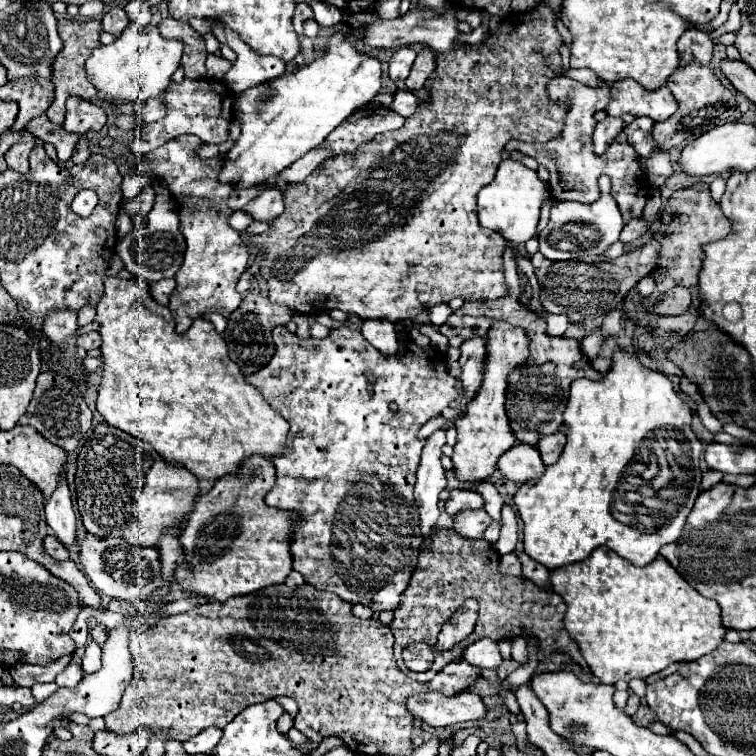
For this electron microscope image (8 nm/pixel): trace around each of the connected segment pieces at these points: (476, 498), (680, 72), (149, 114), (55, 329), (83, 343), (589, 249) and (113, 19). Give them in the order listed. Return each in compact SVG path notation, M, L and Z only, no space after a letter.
M450 490L450 498L444 502L444 508L450 514L450 518L454 518L462 510L472 510L482 506L484 506L482 496L472 490Z
M690 62L678 68L672 74L672 78L668 78L666 86L672 90L674 98L678 100L678 110L668 120L654 124L652 138L658 142L662 152L672 150L674 146L688 144L690 140L704 134L704 130L710 130L712 126L726 124L732 120L732 114L736 110L736 98L732 90L722 84L722 80L714 74L710 66L704 66L700 62Z
M152 98L152 102L146 102L142 106L142 118L140 124L150 124L150 122L158 122L160 118L164 118L164 104L160 102L160 98Z
M54 308L46 320L44 320L44 326L42 326L42 332L52 338L52 342L56 342L56 346L62 346L72 332L78 330L78 324L76 324L76 312L72 310L60 310L60 308Z
M88 332L88 334L82 334L76 338L76 344L84 350L90 350L90 348L100 348L102 344L102 338L100 338L100 332Z
M602 194L592 204L580 202L554 202L548 226L538 234L540 252L548 260L580 260L590 254L602 254L612 242L618 240L624 228L622 214L610 194Z
M112 6L106 14L104 14L104 18L102 18L102 28L104 28L104 32L110 32L110 34L114 34L114 36L118 36L126 26L128 26L128 14L126 14L126 10L122 8L122 6Z

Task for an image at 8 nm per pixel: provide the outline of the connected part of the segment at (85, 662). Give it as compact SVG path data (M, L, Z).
M90 642L90 644L86 646L86 654L84 654L84 658L82 658L82 670L84 670L86 674L92 674L92 672L96 672L98 668L100 668L100 646L94 644L94 642Z

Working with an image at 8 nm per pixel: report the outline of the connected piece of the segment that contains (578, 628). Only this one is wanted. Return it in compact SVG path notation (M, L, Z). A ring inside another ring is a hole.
M602 546L586 560L550 572L550 578L554 592L568 604L564 628L580 642L584 660L602 684L616 684L618 680L630 682L632 678L644 680L662 672L672 662L694 662L724 642L726 628L720 618L718 602L696 594L696 590L692 590L692 586L688 586L688 582L684 582L684 578L668 566L668 562L664 562L664 558L656 558L648 566L636 568Z

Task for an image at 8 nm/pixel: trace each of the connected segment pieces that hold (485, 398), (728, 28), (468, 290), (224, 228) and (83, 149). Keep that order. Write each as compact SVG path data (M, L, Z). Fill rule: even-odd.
M494 322L488 332L486 350L488 350L488 358L486 358L486 372L484 372L482 388L478 390L476 398L468 404L466 414L460 420L456 420L458 442L454 446L454 454L452 454L454 476L460 482L472 482L472 484L488 480L496 470L498 458L516 444L516 438L510 430L508 416L504 410L506 384L508 384L506 378L516 366L526 362L528 336L522 330L508 326L508 322Z
M734 4L732 10L730 10L728 20L726 20L720 28L716 28L714 32L710 32L710 36L712 36L712 38L718 38L718 36L724 34L724 32L738 32L738 30L740 30L740 10L738 10L738 6Z
M540 2L532 10L508 14L500 22L498 34L490 32L488 38L480 44L450 50L450 52L436 56L436 76L434 76L434 82L430 88L430 98L426 104L420 104L416 108L416 112L406 120L406 124L400 130L392 130L392 132L374 136L370 142L362 144L356 154L338 154L334 158L328 158L304 182L288 184L284 190L284 204L286 204L284 214L280 218L276 218L266 232L250 236L250 240L248 240L254 254L264 254L264 250L266 250L266 260L262 260L262 264L260 264L260 274L268 284L270 302L286 306L292 312L310 314L310 316L338 308L346 314L356 314L362 320L382 318L382 320L398 322L402 318L414 318L414 316L422 314L422 310L432 308L432 304L450 302L456 296L460 296L464 300L480 300L480 298L496 300L496 298L508 296L508 286L504 280L504 266L502 266L502 254L504 254L506 240L500 234L490 232L488 228L482 228L478 224L476 196L484 186L488 186L494 180L496 168L502 160L502 150L508 140L550 142L556 136L560 136L570 102L568 100L554 102L554 100L550 100L550 96L546 92L548 82L562 74L560 46L562 46L562 38L556 30L556 12L548 4Z
M191 134L178 136L162 148L158 148L156 152L148 154L142 164L144 168L152 170L156 178L168 184L172 196L180 206L180 230L186 238L186 252L182 266L174 276L176 288L170 294L168 306L174 314L178 334L184 334L190 328L190 322L204 314L218 312L224 318L228 318L236 310L236 306L240 306L242 296L236 292L236 282L240 274L246 270L250 258L250 252L240 238L240 232L228 226L232 210L226 202L232 188L216 180L216 172L220 172L222 160L200 160L196 152L202 143L197 136Z
M82 136L80 142L78 142L78 146L76 146L76 152L74 152L74 156L72 156L72 162L74 162L74 164L84 164L84 162L88 160L88 156L90 156L88 142L86 142L86 136Z

